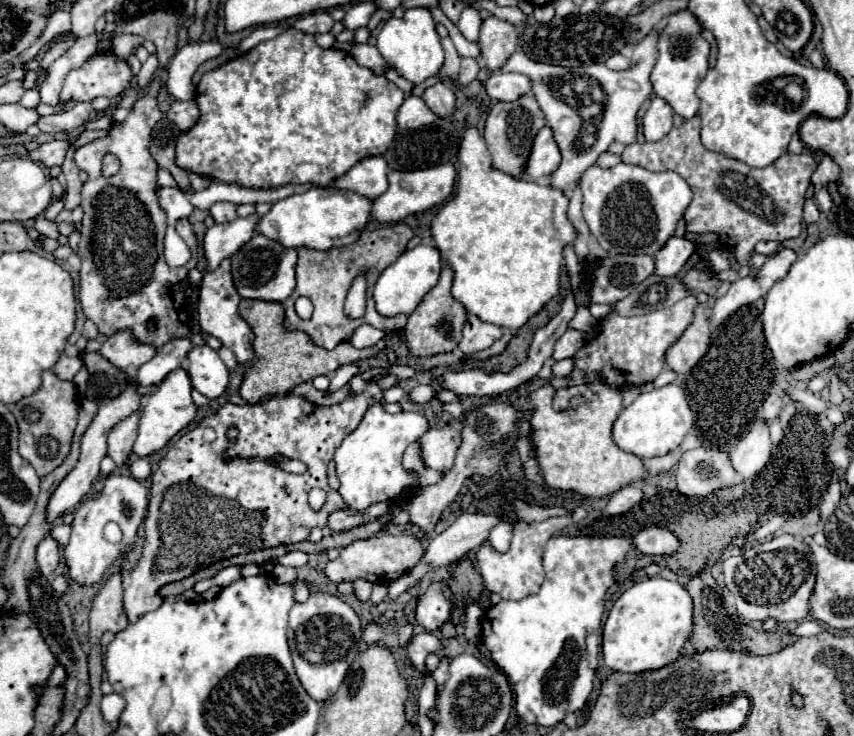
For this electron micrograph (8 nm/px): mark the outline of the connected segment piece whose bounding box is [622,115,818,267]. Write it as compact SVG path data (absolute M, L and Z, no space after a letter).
M700 117L686 119L680 129L672 129L664 139L656 143L632 143L624 149L622 161L630 165L644 167L648 171L676 171L694 191L694 201L690 203L684 221L686 229L692 233L716 233L720 235L720 241L730 245L736 253L736 259L740 267L746 267L750 261L750 255L754 251L754 245L758 241L776 241L784 243L786 239L794 239L802 233L802 207L806 199L806 189L810 187L810 177L816 171L818 163L810 153L784 153L780 159L776 159L772 165L764 169L752 169L746 163L740 163L738 159L708 151L700 141Z

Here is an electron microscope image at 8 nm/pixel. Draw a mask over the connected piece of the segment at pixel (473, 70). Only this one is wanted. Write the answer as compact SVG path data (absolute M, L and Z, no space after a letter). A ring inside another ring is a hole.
M464 57L464 59L462 59L460 73L458 73L458 81L460 81L462 85L470 85L470 83L476 79L478 71L480 71L478 59L474 59L474 57Z

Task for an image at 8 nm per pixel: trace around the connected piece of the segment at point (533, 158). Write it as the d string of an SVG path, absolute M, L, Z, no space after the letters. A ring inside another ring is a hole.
M546 125L534 139L532 155L528 159L524 177L532 181L540 177L550 177L558 165L560 165L560 147L556 147L556 141L552 139L552 129Z

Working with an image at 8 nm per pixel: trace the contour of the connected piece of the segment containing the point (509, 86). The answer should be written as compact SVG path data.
M492 73L484 83L490 99L516 101L532 91L532 79L520 73Z

